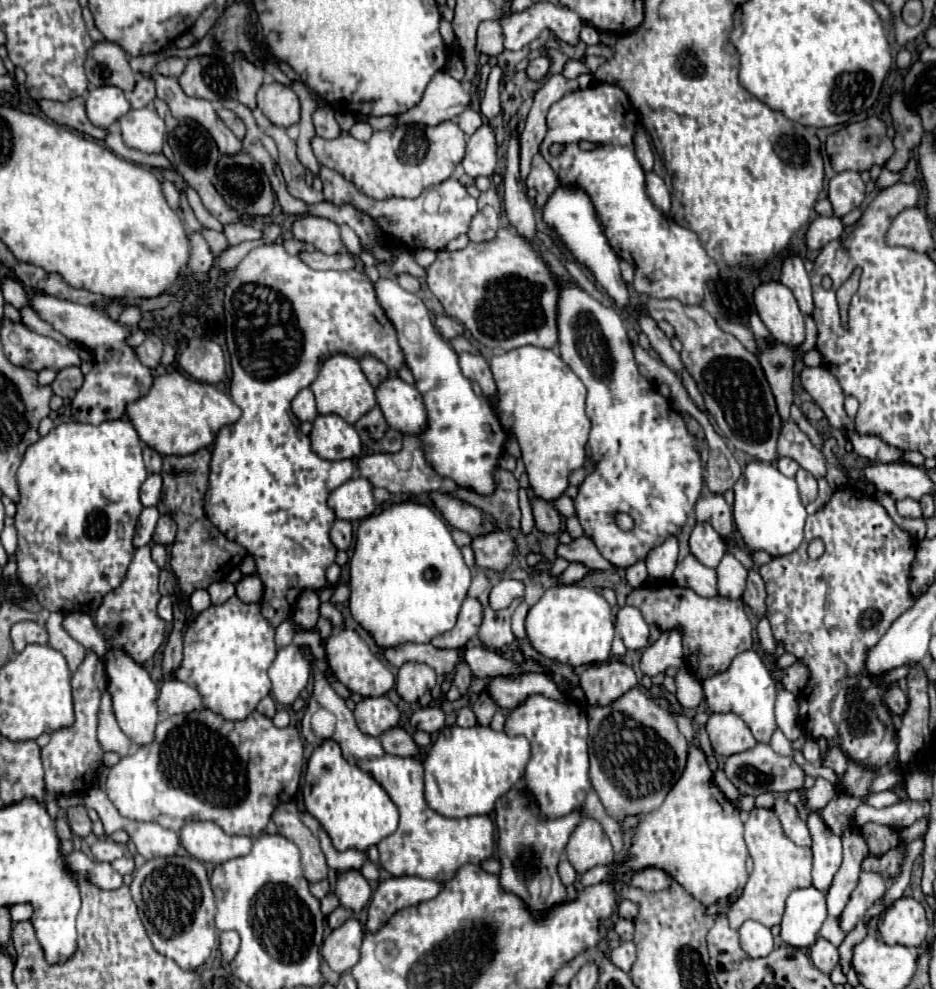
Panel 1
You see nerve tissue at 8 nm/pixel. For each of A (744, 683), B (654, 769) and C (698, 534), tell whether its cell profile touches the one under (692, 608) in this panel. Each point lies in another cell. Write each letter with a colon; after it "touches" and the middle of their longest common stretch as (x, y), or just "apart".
A: touches (730, 663)
B: apart
C: apart

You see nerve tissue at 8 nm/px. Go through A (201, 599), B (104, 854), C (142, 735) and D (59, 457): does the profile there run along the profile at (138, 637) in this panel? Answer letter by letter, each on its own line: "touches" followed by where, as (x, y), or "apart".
A: apart
B: apart
C: touches (126, 653)
D: touches (122, 580)

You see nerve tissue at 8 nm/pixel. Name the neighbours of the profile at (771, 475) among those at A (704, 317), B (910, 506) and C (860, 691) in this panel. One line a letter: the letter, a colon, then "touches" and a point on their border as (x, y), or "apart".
A: touches (762, 461)
B: apart
C: touches (799, 545)

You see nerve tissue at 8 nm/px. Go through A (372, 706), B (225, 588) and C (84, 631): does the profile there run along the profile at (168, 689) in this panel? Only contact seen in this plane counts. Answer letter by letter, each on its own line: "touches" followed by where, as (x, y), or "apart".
A: apart
B: apart
C: apart

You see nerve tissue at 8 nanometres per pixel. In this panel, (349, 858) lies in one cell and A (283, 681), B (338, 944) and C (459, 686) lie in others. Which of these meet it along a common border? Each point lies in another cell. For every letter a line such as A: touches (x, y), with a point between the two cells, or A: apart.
A: apart
B: apart
C: apart

